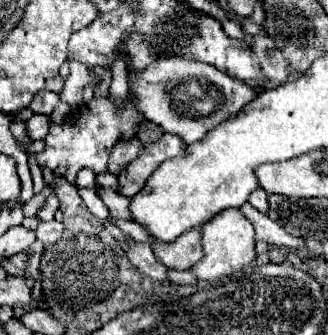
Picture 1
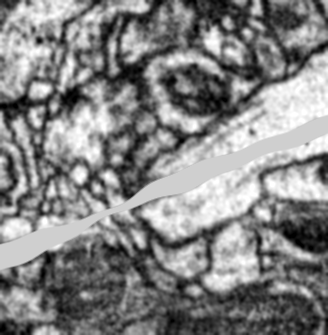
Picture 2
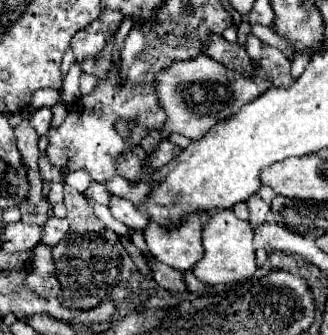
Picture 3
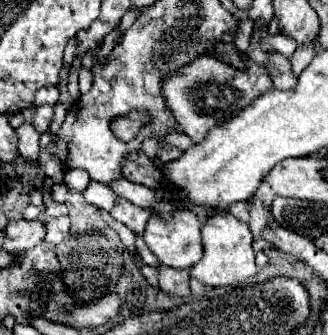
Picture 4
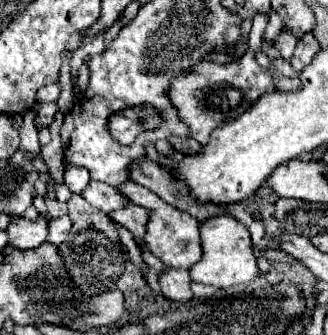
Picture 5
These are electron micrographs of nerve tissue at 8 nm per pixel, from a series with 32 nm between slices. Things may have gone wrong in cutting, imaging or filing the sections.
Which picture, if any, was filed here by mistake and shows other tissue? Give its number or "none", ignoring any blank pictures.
none

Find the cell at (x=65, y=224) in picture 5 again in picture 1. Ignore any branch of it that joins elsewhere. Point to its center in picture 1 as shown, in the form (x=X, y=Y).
(x=51, y=232)

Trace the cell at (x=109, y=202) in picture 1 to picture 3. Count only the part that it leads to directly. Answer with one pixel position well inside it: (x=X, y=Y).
(x=124, y=210)

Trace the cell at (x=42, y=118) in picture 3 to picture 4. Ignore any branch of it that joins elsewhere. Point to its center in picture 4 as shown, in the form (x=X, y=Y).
(x=42, y=121)

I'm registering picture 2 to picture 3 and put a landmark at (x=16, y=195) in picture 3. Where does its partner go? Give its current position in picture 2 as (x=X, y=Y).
(x=13, y=189)

